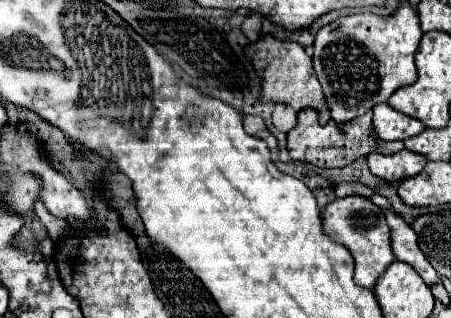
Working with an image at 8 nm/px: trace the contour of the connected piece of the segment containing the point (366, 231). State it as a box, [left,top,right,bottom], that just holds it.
[323,196,395,288]

